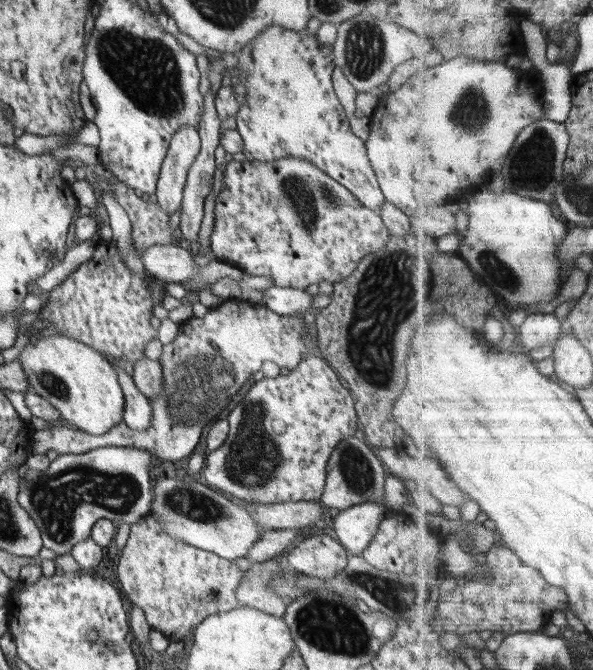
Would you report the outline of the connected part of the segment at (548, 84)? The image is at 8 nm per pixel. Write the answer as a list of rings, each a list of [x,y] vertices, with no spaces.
[[[563,62],[548,63],[540,70],[545,78],[546,117],[567,123],[574,112],[573,82],[576,74]]]

